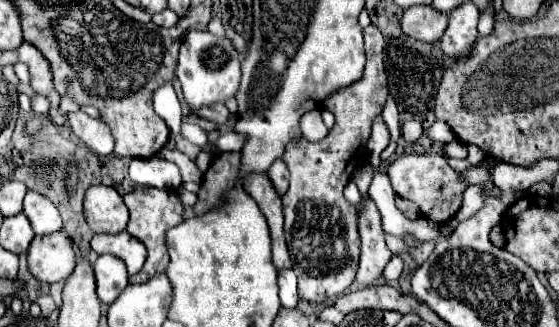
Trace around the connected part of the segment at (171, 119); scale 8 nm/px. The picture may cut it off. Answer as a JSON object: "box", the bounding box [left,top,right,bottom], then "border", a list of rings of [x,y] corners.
{"box":[153,82,183,138],"border":[[[165,82],[161,88],[155,90],[153,104],[155,104],[155,112],[169,126],[171,138],[175,138],[179,134],[179,126],[181,126],[181,116],[183,114],[181,114],[181,104],[177,100],[177,94],[175,94],[171,82]]]}

